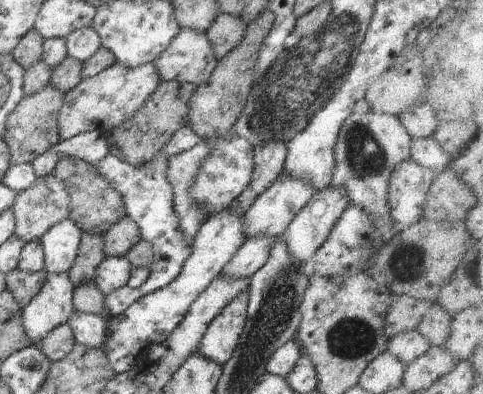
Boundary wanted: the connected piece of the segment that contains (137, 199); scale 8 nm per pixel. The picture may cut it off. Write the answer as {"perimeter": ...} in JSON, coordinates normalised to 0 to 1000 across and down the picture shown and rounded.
{"perimeter":[[[331,383],[319,391],[317,401],[290,424],[277,424],[242,396],[224,388],[215,404],[190,414],[195,434],[215,449],[236,485],[244,485],[263,548],[282,566],[292,586],[294,607],[302,609],[317,632],[315,668],[308,673],[308,701],[286,731],[265,723],[224,744],[215,754],[215,779],[224,797],[219,807],[240,805],[261,789],[269,774],[286,764],[292,754],[352,723],[360,708],[371,703],[381,665],[398,647],[398,624],[381,607],[373,586],[369,541],[360,530],[360,487],[356,470],[344,454],[344,429],[348,429],[348,398],[344,388]]]}

